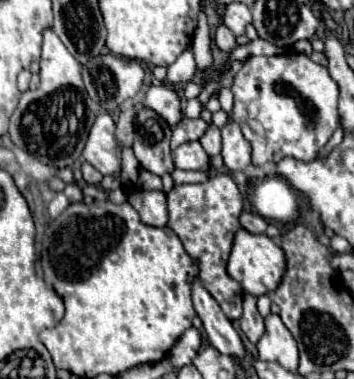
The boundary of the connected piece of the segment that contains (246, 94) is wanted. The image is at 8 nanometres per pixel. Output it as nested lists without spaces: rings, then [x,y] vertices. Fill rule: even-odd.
[[[308,55],[248,57],[234,79],[232,93],[234,121],[252,143],[254,165],[276,163],[282,157],[314,161],[338,127],[338,83],[334,83],[326,67],[314,63]],[[250,121],[258,121],[264,127],[264,135],[256,133]]]

